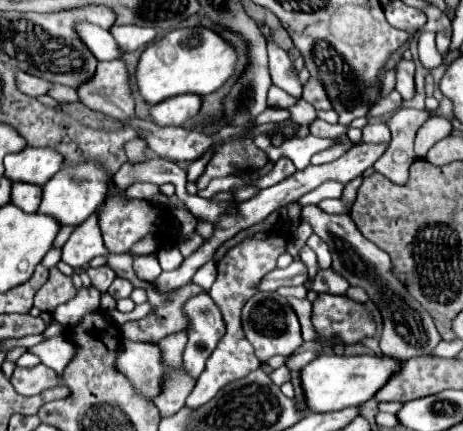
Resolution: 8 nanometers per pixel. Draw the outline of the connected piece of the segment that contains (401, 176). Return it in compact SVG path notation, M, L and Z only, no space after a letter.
M401 110L397 112L387 126L391 128L391 144L387 152L373 164L373 170L385 174L395 184L407 182L409 166L417 160L413 152L413 140L417 130L431 118L427 110Z

